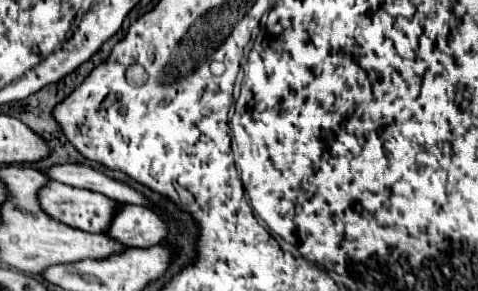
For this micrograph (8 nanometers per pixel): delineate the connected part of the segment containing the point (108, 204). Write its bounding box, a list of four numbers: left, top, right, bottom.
[39,181,119,233]

